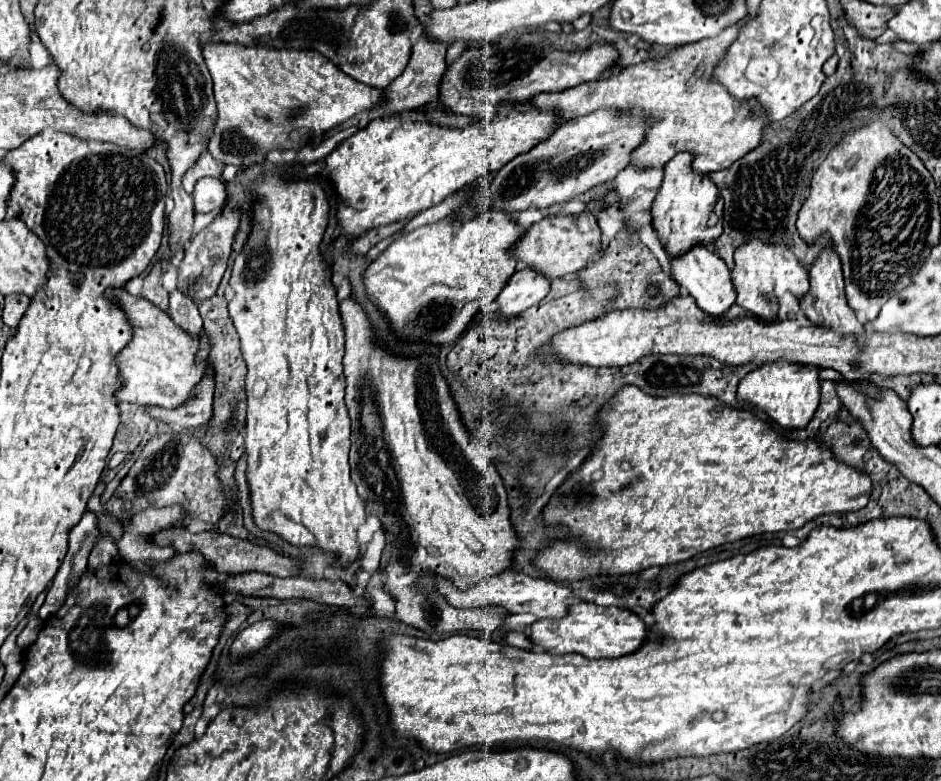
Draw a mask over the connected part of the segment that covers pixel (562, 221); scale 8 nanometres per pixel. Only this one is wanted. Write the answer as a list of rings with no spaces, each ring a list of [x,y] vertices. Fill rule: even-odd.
[[[566,215],[566,217],[544,217],[542,221],[530,225],[530,229],[512,245],[508,251],[520,267],[536,269],[548,279],[564,277],[568,273],[580,271],[590,255],[598,255],[600,249],[600,227],[596,221],[588,215],[588,225],[578,227],[578,215]]]

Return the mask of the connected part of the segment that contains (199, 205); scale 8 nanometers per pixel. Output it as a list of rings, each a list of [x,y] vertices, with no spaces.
[[[204,177],[196,183],[192,199],[196,213],[210,213],[222,209],[222,205],[226,203],[226,185],[216,177]]]

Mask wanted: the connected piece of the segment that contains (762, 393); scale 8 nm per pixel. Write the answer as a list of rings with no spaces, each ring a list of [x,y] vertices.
[[[780,359],[776,363],[774,361],[764,363],[740,381],[736,397],[738,397],[738,401],[750,403],[750,405],[758,407],[760,411],[764,411],[782,429],[804,429],[810,423],[810,419],[818,407],[818,401],[820,401],[818,367],[814,367],[814,365],[802,367],[796,363],[788,363],[784,359]]]

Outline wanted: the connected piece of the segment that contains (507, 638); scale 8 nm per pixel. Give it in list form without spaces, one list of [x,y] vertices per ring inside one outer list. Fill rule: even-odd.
[[[514,631],[506,633],[504,635],[504,643],[512,645],[512,647],[520,647],[520,649],[532,649],[532,643],[524,633],[514,633]]]

